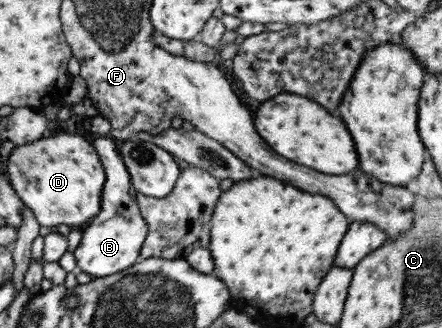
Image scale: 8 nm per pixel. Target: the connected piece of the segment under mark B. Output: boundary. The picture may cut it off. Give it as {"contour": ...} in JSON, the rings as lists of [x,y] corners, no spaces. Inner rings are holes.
{"contour":[[[95,136],[91,144],[99,154],[99,160],[105,168],[105,182],[101,191],[101,206],[99,214],[93,220],[87,222],[81,231],[79,244],[72,254],[76,265],[76,271],[88,274],[91,278],[109,276],[129,268],[137,262],[138,254],[148,231],[148,226],[138,211],[138,206],[133,200],[133,191],[130,184],[130,176],[125,170],[121,157],[117,156],[117,146],[114,139],[109,136]]]}

